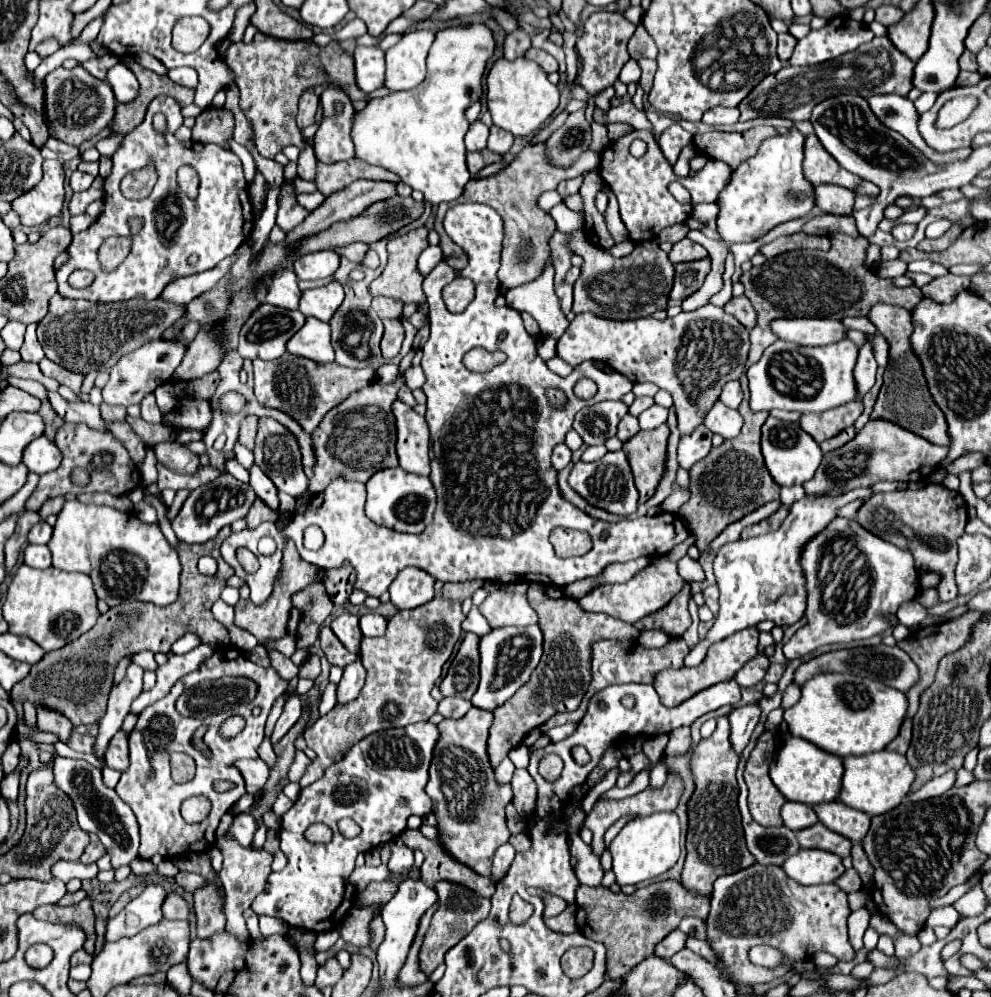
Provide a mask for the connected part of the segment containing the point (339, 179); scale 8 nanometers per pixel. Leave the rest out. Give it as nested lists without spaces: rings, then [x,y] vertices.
[[[350,158],[346,162],[334,162],[334,164],[318,164],[316,174],[316,186],[324,196],[330,196],[354,180],[368,178],[368,180],[392,180],[398,182],[398,176],[394,176],[390,170],[384,170],[380,166],[368,164],[360,158]]]

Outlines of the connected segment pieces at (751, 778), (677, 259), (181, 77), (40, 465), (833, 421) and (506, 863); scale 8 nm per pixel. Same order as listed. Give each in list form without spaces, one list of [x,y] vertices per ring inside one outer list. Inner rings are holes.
[[[764,732],[758,738],[756,748],[750,754],[750,760],[746,762],[744,780],[748,784],[748,806],[752,818],[762,826],[782,826],[780,808],[786,804],[786,798],[780,794],[780,790],[770,780],[770,762],[776,752],[776,734]]]
[[[688,238],[676,242],[668,254],[670,262],[672,264],[680,264],[680,262],[692,262],[692,260],[700,260],[700,258],[706,258],[708,256],[708,250]]]
[[[174,68],[168,72],[168,78],[174,80],[180,86],[188,86],[188,88],[196,88],[198,84],[198,74],[192,68]]]
[[[40,436],[38,440],[34,440],[34,444],[26,448],[22,462],[28,466],[30,472],[46,474],[60,466],[62,452],[52,440],[48,440],[46,436]]]
[[[852,400],[850,404],[844,404],[842,408],[826,410],[822,414],[804,414],[800,418],[800,426],[820,444],[836,436],[844,428],[852,426],[860,414],[862,414],[862,402]]]
[[[502,844],[498,848],[498,852],[494,854],[494,862],[492,862],[492,878],[494,880],[500,880],[502,876],[506,876],[514,856],[516,856],[516,850],[512,844]]]

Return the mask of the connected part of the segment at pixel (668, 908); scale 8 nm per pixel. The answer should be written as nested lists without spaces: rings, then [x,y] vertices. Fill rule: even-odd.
[[[664,880],[638,888],[634,894],[614,894],[604,886],[580,886],[576,892],[576,906],[576,922],[582,926],[582,932],[606,946],[606,975],[615,980],[624,977],[644,958],[652,956],[656,944],[676,930],[682,918],[698,916],[704,920],[710,910],[710,898],[688,890],[680,880]]]

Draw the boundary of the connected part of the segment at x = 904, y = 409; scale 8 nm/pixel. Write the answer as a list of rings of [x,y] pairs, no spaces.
[[[876,304],[870,314],[868,320],[878,328],[878,334],[882,334],[888,344],[890,344],[890,364],[886,366],[884,372],[884,384],[880,388],[874,412],[874,416],[882,416],[888,418],[892,422],[898,422],[898,426],[906,426],[910,432],[916,432],[918,436],[934,442],[934,444],[942,444],[942,446],[950,446],[950,434],[948,434],[948,424],[946,418],[942,414],[942,410],[934,404],[924,374],[922,374],[922,366],[918,364],[918,358],[910,352],[910,332],[912,332],[912,322],[910,322],[910,312],[900,308],[900,306],[892,306],[892,304]]]

